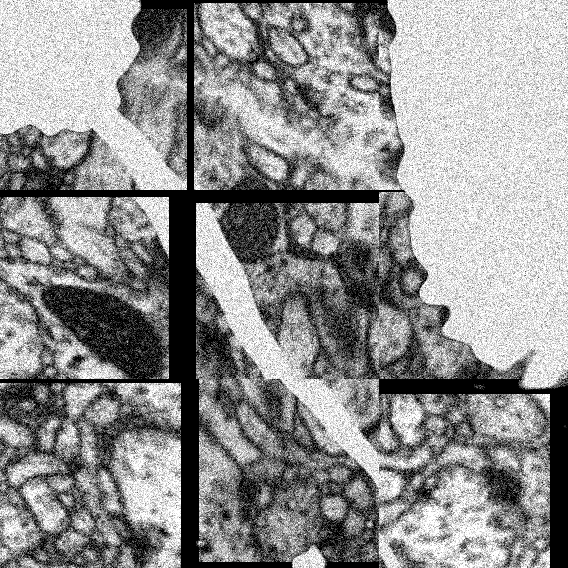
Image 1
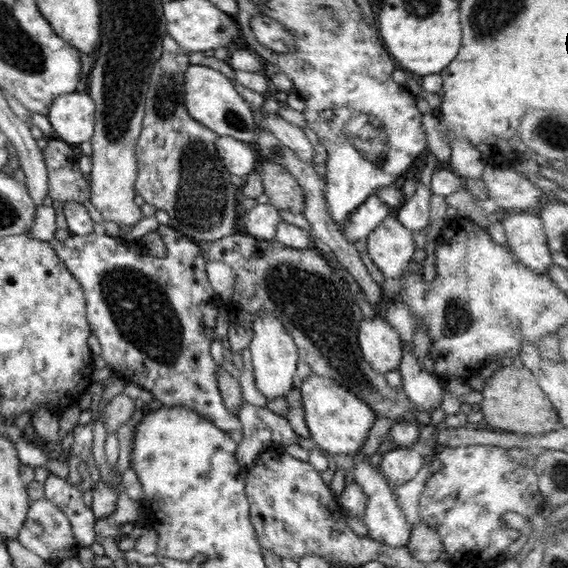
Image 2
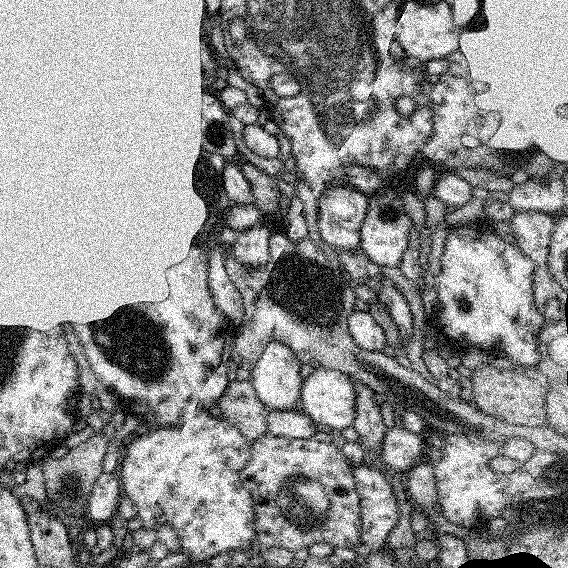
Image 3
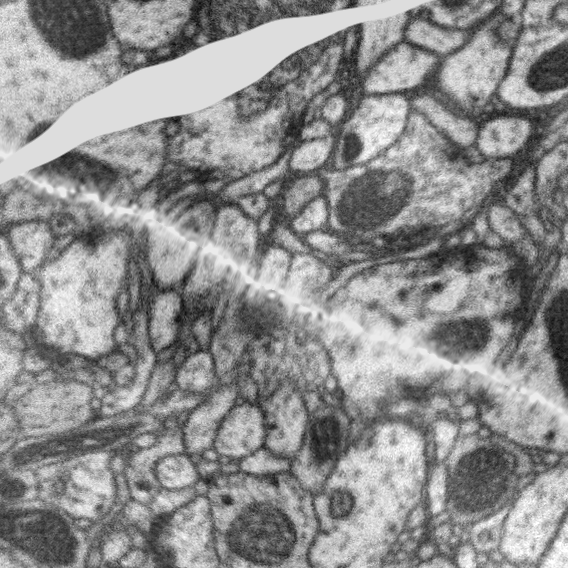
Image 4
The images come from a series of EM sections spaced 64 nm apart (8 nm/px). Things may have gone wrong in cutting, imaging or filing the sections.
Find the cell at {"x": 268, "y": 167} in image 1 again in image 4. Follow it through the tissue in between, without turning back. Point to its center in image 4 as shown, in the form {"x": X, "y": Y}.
{"x": 314, "y": 217}

